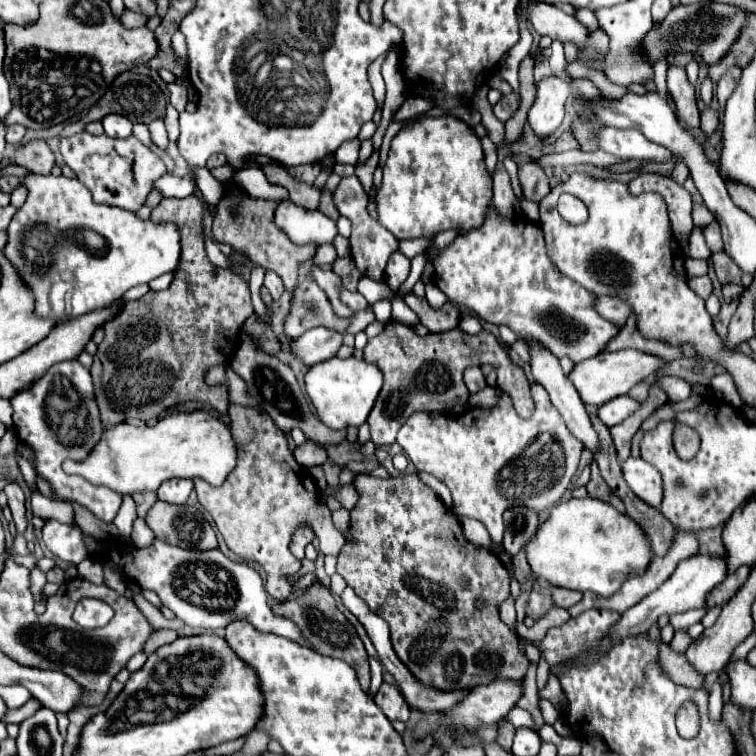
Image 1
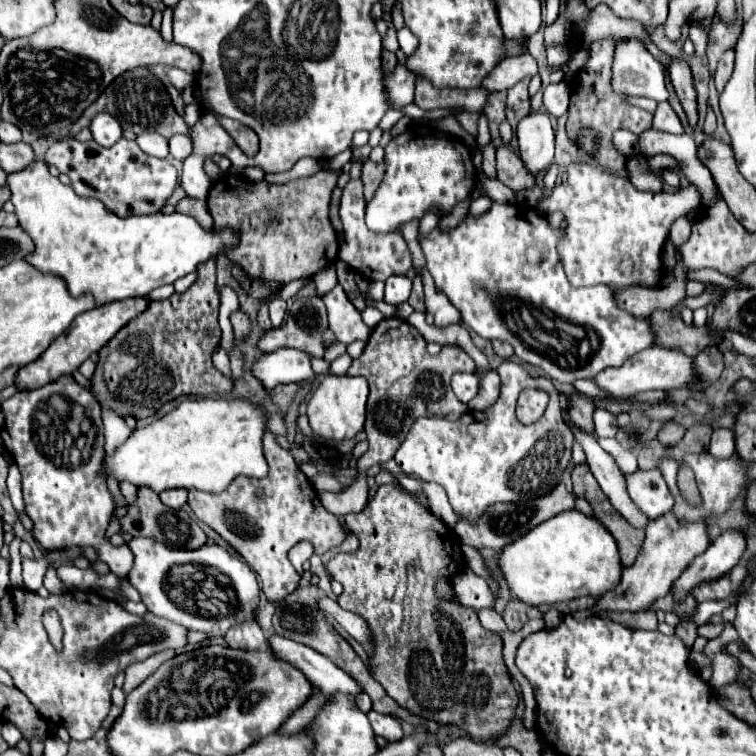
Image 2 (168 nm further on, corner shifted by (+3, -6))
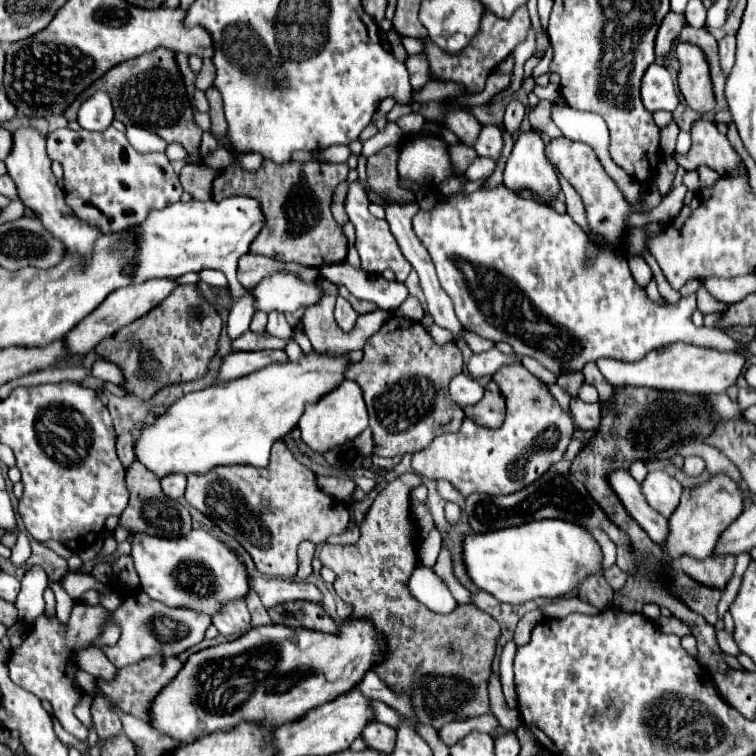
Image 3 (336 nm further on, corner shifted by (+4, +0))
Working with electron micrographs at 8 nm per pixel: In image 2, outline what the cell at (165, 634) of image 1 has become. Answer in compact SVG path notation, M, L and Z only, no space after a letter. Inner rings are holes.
M160 652L160 656L150 656L148 660L144 662L136 662L132 666L128 666L124 672L126 672L126 680L124 680L124 694L130 694L134 688L138 688L148 676L152 676L158 666L162 666L166 660L170 660L172 656L176 656L174 652Z

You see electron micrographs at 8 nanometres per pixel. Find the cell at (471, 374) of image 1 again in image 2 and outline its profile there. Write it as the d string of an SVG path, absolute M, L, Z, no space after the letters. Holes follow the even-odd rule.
M458 372L452 376L452 390L456 394L456 398L464 404L468 404L476 394L478 394L478 386L480 380L476 374L466 374L466 372Z

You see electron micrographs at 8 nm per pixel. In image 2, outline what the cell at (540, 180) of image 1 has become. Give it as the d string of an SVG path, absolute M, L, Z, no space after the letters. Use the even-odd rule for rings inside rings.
M508 146L496 148L496 176L500 182L504 182L514 192L532 188L536 184L536 180L532 180L532 176L528 176L526 168L522 166L520 156Z

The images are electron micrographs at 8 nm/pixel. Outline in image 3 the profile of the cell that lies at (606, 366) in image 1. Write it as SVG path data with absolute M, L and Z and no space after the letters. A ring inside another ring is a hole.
M673 342L657 350L651 350L639 362L603 358L597 360L597 366L611 386L627 384L627 386L649 386L659 390L681 390L689 394L699 394L699 392L721 394L735 384L737 376L745 368L745 358L739 352L719 352L719 350L709 350L685 342Z

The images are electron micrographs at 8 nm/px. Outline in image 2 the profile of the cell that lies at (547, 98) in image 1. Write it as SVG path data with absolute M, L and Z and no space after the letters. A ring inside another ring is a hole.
M530 114L522 118L516 136L520 158L528 174L538 176L538 172L550 168L554 160L554 130L548 114Z

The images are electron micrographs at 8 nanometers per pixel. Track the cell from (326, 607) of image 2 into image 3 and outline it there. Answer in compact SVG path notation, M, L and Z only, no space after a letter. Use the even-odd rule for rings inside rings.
M249 578L251 588L261 596L261 602L271 608L289 600L309 600L323 604L323 592L311 582L291 582L279 578Z

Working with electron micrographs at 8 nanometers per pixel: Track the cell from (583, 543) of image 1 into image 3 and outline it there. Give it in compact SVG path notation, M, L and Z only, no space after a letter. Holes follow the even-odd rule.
M559 518L535 520L513 528L503 528L487 534L469 534L463 542L465 566L471 580L485 592L493 594L497 600L507 604L523 604L535 598L557 598L569 594L577 588L587 576L601 572L603 552L595 542L591 532L575 522L563 522Z

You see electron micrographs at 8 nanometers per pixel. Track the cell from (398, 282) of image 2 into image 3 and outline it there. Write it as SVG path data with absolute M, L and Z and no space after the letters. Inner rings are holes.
M347 262L323 266L319 272L337 286L343 284L355 298L375 302L381 310L395 310L409 296L409 290L403 282L397 280L389 282L379 274L357 270Z

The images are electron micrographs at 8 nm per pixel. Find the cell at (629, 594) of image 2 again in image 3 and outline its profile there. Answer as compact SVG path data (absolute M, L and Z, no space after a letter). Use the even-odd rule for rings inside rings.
M725 474L713 476L709 482L695 488L685 488L679 506L669 518L669 534L665 538L665 550L675 560L683 554L691 558L707 558L713 554L713 546L719 534L741 514L743 496L741 488Z

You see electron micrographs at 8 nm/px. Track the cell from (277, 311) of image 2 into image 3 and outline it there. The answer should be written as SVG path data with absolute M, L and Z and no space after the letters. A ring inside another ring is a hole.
M271 312L271 314L269 314L269 322L267 322L267 332L269 332L271 336L277 336L277 338L287 340L287 338L291 336L291 326L287 324L285 314Z

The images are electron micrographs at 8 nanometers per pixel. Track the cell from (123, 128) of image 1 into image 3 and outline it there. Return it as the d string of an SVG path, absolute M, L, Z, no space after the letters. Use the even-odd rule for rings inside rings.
M95 92L87 102L83 102L83 106L79 108L77 122L85 130L107 130L107 126L111 126L113 122L113 106L109 94Z

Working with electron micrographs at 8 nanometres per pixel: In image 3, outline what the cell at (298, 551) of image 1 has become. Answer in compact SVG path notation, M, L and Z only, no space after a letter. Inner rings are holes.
M303 542L303 544L299 546L299 572L297 572L297 578L305 580L305 578L311 574L313 552L315 552L315 546L313 546L311 542Z

